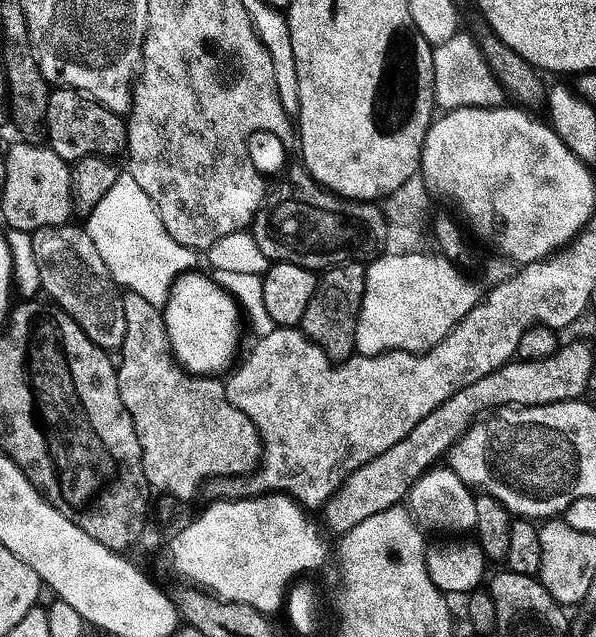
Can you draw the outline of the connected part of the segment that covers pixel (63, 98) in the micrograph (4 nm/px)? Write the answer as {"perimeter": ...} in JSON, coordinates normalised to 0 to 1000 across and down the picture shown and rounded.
{"perimeter":[[[117,140],[87,141],[79,166],[76,212],[96,246],[121,259],[143,246],[164,243],[173,250],[191,251],[193,243],[205,245],[213,234],[211,192],[139,144]]]}

